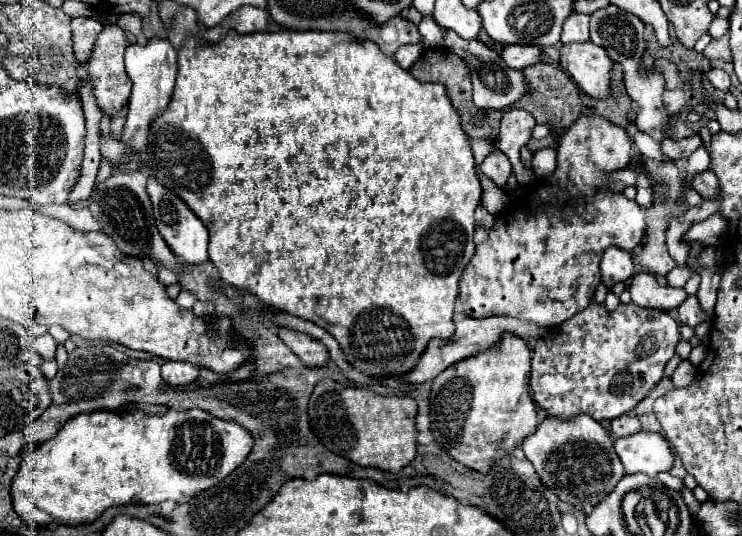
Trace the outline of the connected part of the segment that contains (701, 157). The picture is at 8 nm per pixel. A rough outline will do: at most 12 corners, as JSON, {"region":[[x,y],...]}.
{"region":[[705,146],[695,150],[687,160],[685,186],[691,188],[691,176],[705,172]]}

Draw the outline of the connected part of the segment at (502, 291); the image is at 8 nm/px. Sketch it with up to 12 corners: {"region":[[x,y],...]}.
{"region":[[603,116],[497,216],[459,280],[471,318],[563,324],[645,212],[609,190],[633,142]]}

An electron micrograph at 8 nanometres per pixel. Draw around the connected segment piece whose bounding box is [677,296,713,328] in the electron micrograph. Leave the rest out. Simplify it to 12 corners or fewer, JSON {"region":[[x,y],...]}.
{"region":[[689,296],[677,310],[681,322],[693,328],[713,318]]}

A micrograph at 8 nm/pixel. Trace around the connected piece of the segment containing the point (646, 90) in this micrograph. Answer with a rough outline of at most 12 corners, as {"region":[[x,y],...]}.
{"region":[[619,6],[591,14],[591,42],[623,70],[637,128],[671,134],[665,78],[643,68],[645,24]]}

